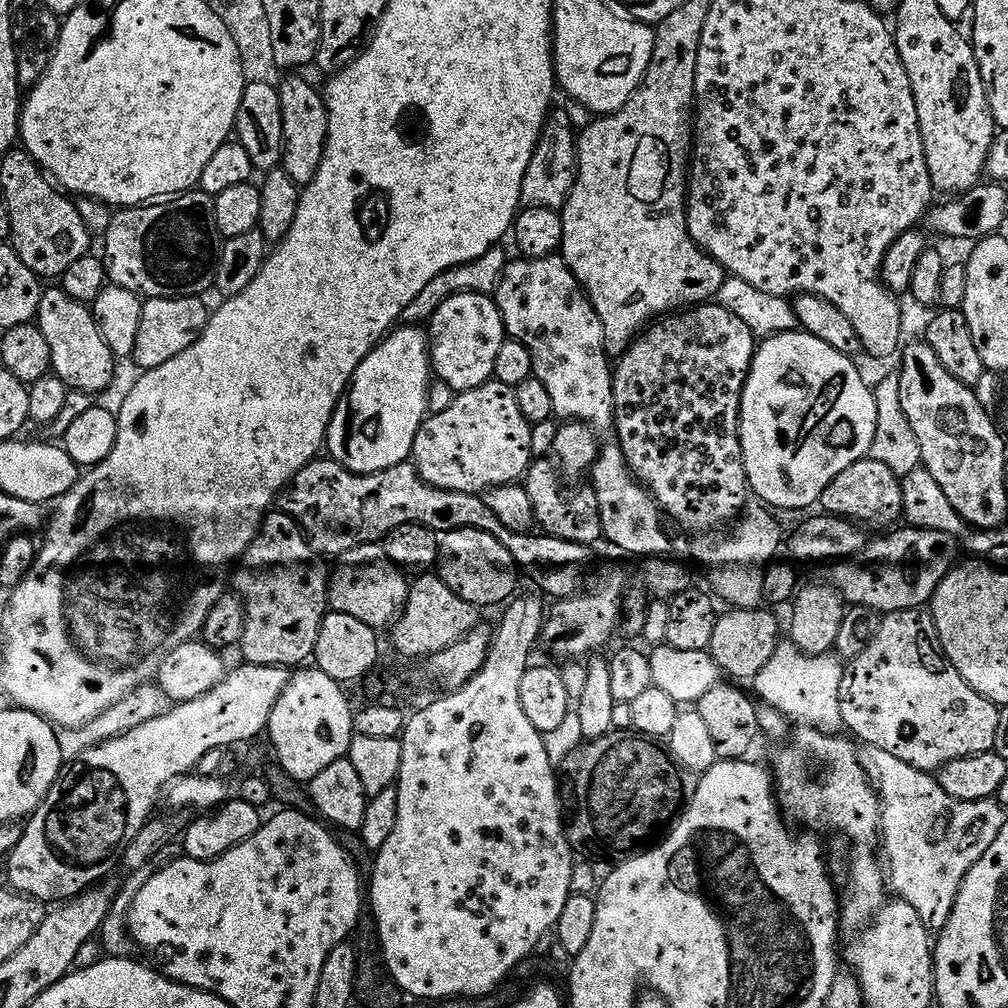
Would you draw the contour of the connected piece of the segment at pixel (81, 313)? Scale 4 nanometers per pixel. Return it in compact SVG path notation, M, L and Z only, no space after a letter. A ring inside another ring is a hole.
M45 287L40 303L38 327L44 333L44 341L54 357L54 364L56 360L57 366L61 368L59 371L67 377L73 389L93 394L92 392L102 391L111 382L112 371L115 370L118 360L105 342L97 317L87 303L70 298L63 287Z

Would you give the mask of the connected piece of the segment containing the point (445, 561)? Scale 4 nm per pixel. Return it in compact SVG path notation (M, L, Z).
M459 528L457 532L447 533L443 537L438 575L455 596L462 597L467 604L477 609L483 610L491 604L503 605L511 601L518 592L516 572L518 573L516 559L504 556L504 552L492 544L492 535L488 532L481 532L478 528Z

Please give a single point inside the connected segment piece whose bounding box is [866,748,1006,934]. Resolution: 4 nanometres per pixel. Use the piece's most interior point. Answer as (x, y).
(932, 841)

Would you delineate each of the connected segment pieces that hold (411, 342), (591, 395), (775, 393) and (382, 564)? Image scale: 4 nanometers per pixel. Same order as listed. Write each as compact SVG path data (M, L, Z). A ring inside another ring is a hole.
M404 326L408 328L393 327L392 331L373 348L372 352L358 366L358 370L352 376L352 383L346 393L346 408L352 413L348 416L348 441L344 444L344 457L342 463L349 472L353 474L367 474L369 472L381 472L387 468L393 468L399 464L405 463L412 456L412 448L416 445L416 435L420 433L424 426L424 421L429 415L428 393L430 391L430 379L428 380L428 372L430 376L430 336L427 331L424 332L420 326Z
M516 258L513 264L511 261L505 267L494 299L496 307L504 314L505 333L523 341L530 349L533 377L542 382L552 395L552 404L584 408L584 412L600 412L600 388L608 392L608 373L614 370L614 364L606 346L602 318L598 318L592 301L567 263L560 258Z
M797 331L769 335L765 344L755 349L740 408L740 449L751 491L775 507L793 509L817 503L826 486L830 486L842 470L865 459L871 453L878 426L873 385L863 371L860 373L859 366L851 360L853 357L813 333Z
M383 543L360 544L351 548L328 580L327 607L342 618L357 620L357 625L373 630L387 629L408 601L409 581L399 564L386 554Z

